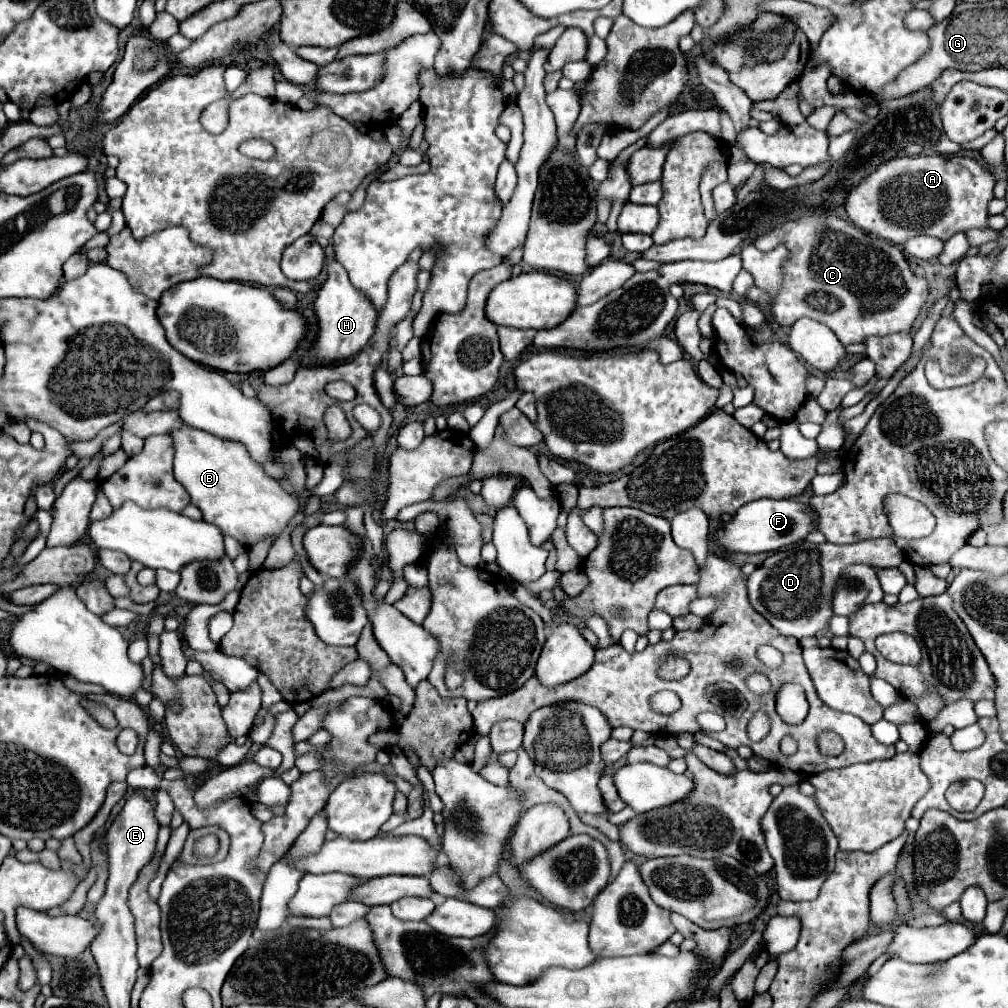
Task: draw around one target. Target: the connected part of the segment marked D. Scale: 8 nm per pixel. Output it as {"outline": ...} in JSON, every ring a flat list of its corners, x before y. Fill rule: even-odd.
{"outline":[[877,538,877,540,863,540,857,544,837,546,831,542,813,544,801,542,789,550,781,550,769,556,751,576,749,576,749,598,757,612,761,612,781,634,805,638,815,636,815,632,829,628,829,620,833,618,833,590,837,588,837,580,845,574,845,568,851,564,867,564,873,568,897,568,903,562,903,552,895,546,893,538]]}

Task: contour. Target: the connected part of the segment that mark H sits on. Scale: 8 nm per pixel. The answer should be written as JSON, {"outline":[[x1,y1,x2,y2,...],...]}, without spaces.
{"outline":[[331,258,327,264,327,280,319,288,319,296,315,300,315,312,319,318,319,336,313,342,311,352,317,364,333,364,349,360,371,342,377,310,363,292,357,292,357,288,353,288,345,268,335,258]]}

